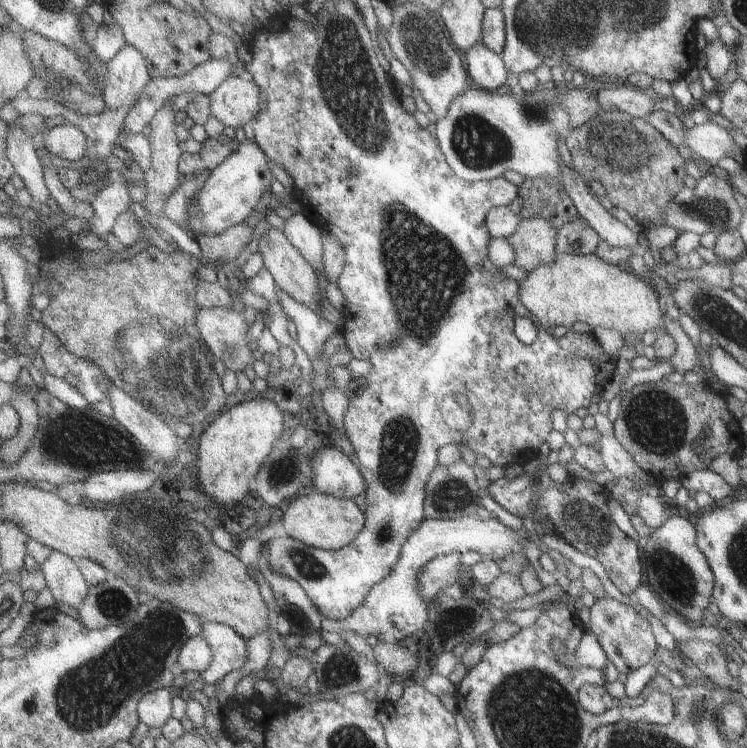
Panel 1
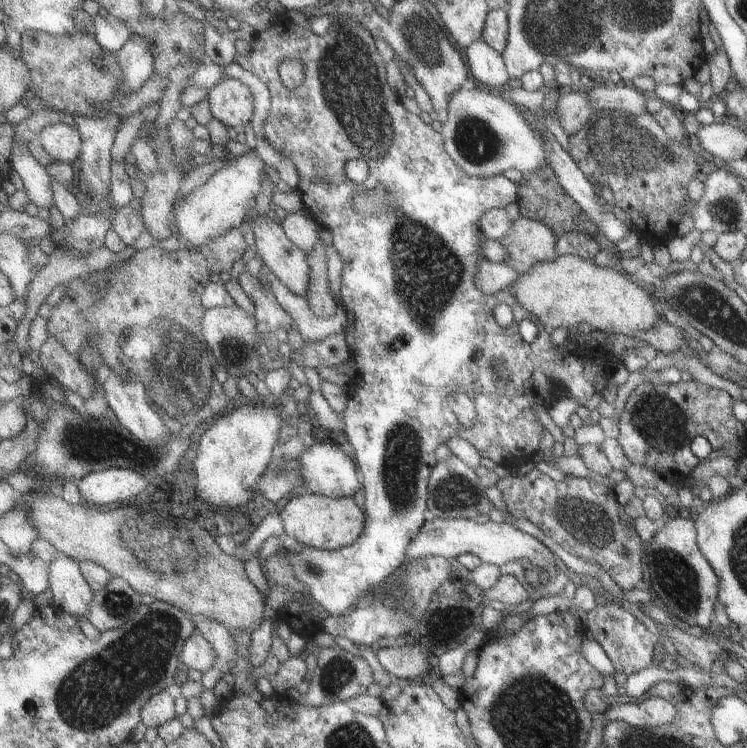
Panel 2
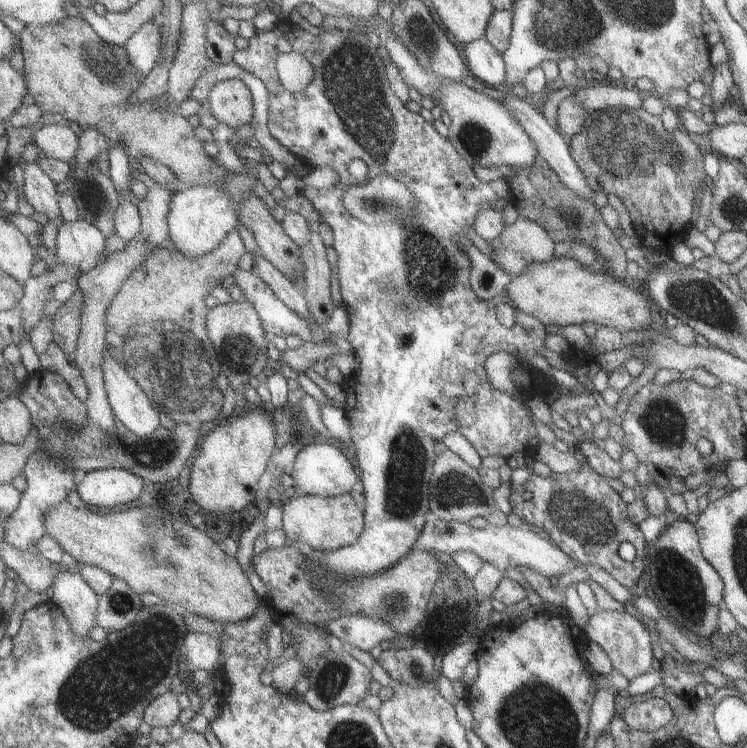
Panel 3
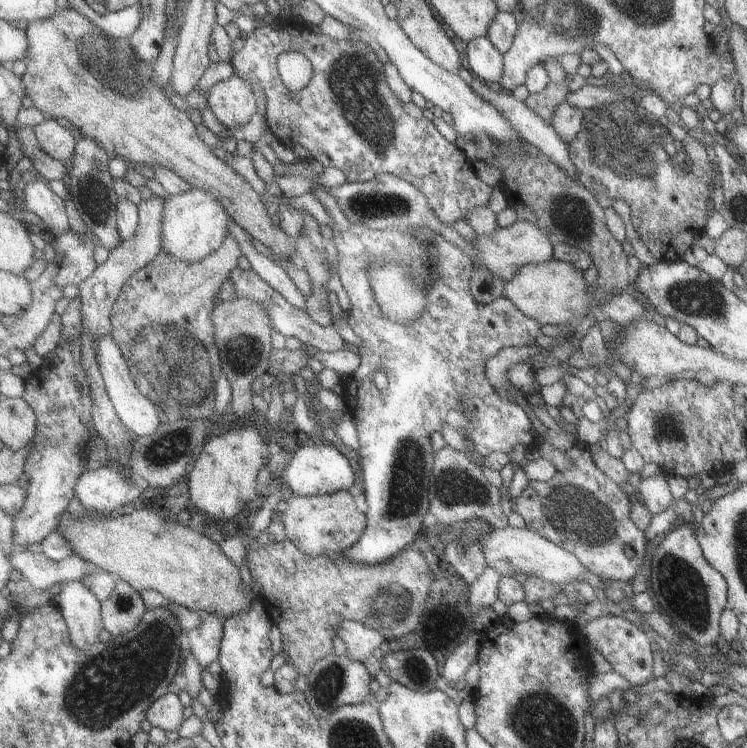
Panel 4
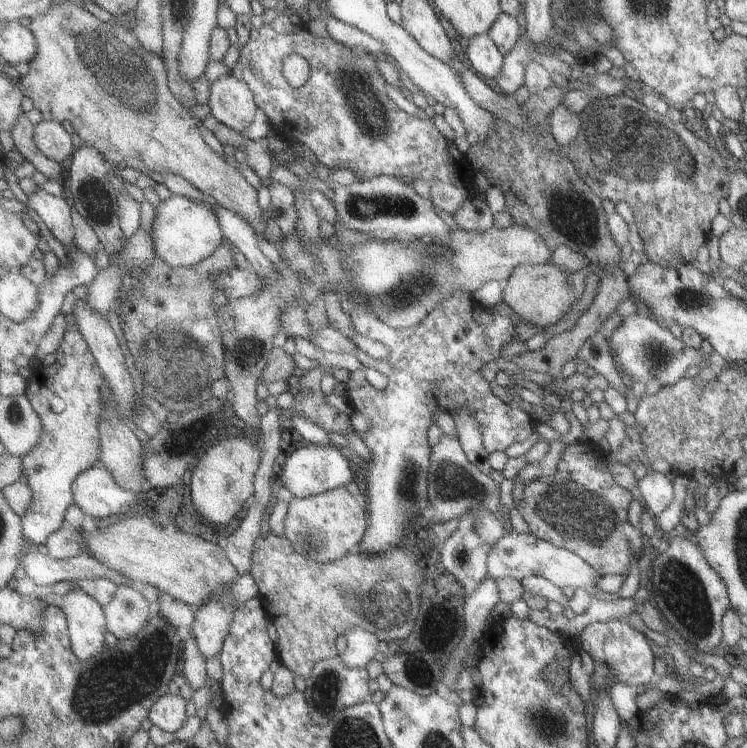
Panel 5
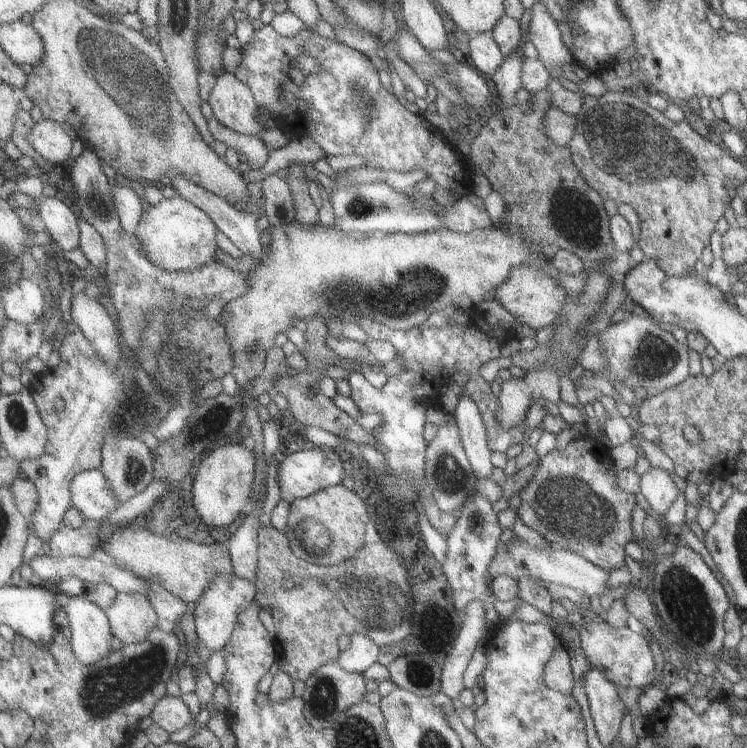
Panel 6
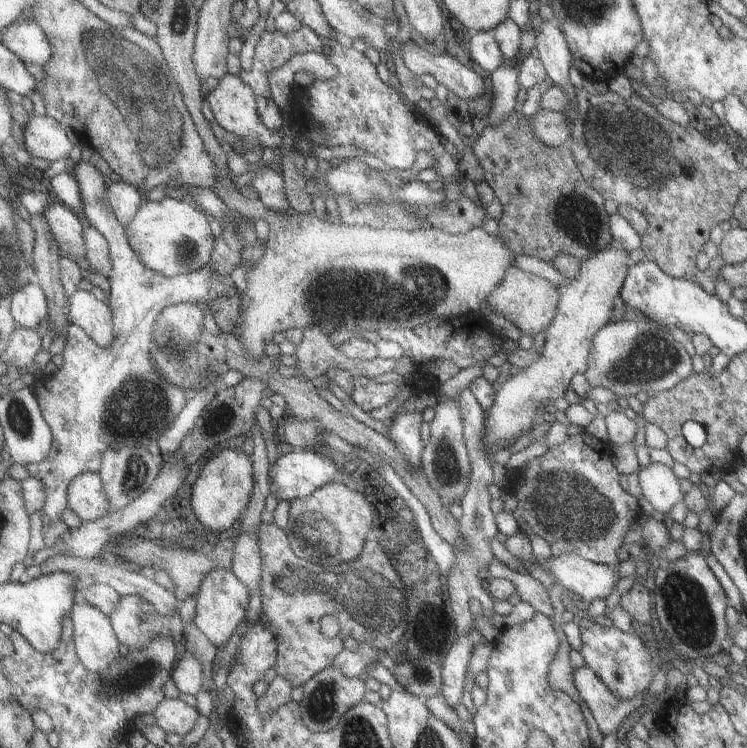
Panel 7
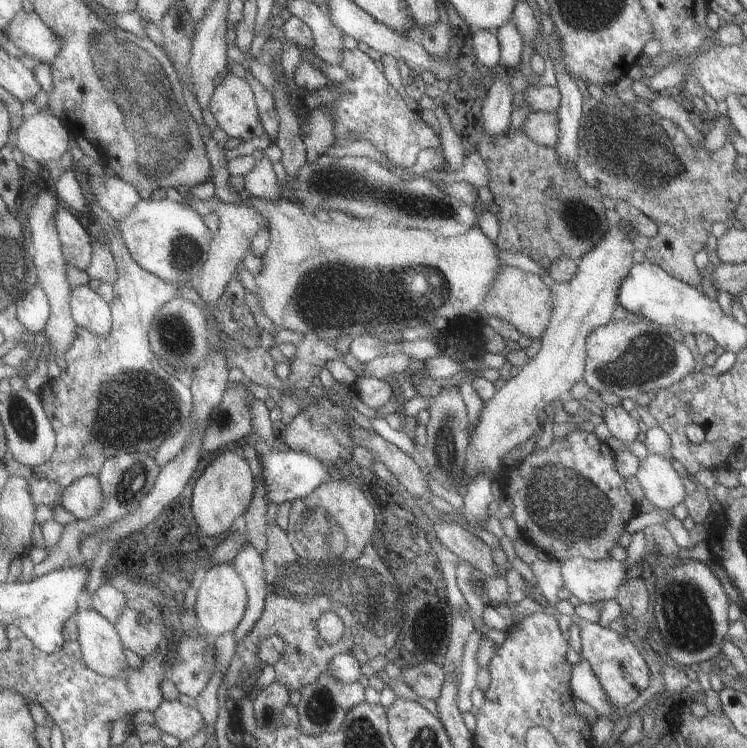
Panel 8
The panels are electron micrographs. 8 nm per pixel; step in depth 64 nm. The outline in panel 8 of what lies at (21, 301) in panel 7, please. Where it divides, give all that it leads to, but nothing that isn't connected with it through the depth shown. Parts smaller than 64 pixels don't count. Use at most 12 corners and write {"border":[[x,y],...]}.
{"border":[[41,285],[18,300],[19,320],[32,333],[46,329],[52,312]]}

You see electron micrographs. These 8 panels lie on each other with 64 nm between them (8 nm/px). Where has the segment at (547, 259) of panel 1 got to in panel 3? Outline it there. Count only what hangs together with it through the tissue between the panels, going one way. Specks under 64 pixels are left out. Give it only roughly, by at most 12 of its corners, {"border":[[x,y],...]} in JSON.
{"border":[[517,217],[489,239],[488,257],[512,277],[554,256],[536,222]]}

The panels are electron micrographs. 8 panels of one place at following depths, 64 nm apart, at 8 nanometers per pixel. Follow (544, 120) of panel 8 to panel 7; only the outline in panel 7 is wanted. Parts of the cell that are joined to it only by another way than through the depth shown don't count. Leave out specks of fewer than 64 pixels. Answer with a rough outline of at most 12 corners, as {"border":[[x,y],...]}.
{"border":[[538,108],[528,121],[533,136],[550,147],[567,144],[571,123]]}

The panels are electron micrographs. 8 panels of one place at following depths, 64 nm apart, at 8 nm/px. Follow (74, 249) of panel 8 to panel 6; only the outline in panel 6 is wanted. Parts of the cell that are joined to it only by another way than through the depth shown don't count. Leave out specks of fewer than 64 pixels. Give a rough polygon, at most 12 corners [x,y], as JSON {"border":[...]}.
{"border":[[61,195],[39,203],[40,216],[62,250],[80,248],[75,208]]}

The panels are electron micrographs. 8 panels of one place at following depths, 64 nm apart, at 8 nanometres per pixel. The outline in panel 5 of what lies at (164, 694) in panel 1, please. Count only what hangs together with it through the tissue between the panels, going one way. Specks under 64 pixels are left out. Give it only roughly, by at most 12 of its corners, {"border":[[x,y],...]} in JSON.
{"border":[[169,692],[152,706],[148,718],[164,731],[187,722],[186,700]]}

